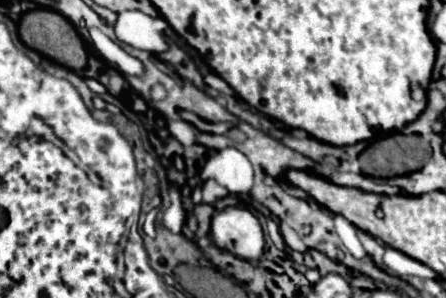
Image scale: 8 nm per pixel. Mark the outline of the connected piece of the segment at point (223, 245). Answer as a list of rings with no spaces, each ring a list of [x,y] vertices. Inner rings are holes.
[[[235,206],[213,216],[211,238],[217,248],[243,260],[257,260],[265,246],[259,220],[249,210]]]

